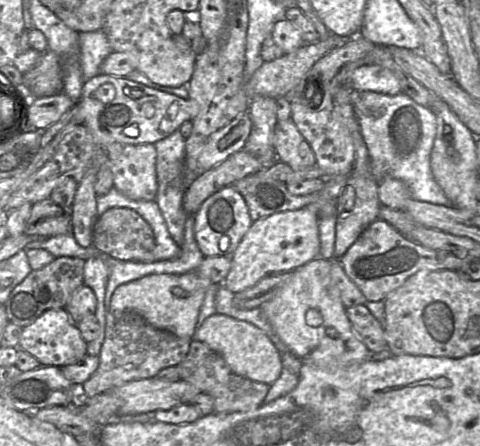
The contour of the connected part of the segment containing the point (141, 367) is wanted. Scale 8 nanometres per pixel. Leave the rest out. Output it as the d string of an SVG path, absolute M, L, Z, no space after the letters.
M108 311L98 368L79 387L79 396L92 398L133 380L154 378L160 370L177 366L186 357L191 340L151 326L135 311Z

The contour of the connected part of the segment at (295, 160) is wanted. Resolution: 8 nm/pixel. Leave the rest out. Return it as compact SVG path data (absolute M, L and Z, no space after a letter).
M291 118L283 121L277 120L273 144L278 161L288 164L294 170L301 170L316 164L312 148Z

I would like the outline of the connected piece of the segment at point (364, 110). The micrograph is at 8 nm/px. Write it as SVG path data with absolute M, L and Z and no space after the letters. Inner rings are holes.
M351 90L350 104L368 149L372 174L378 183L385 178L396 178L407 185L414 200L452 206L436 182L430 166L437 130L437 118L434 112L429 107L416 103L403 92L397 95L386 95L372 91ZM395 141L397 141L398 152Z

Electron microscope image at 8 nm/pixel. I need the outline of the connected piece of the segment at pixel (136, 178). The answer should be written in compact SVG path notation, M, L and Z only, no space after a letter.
M131 144L124 145L116 160L107 157L105 165L113 173L113 187L130 199L156 202L156 154L154 144Z

